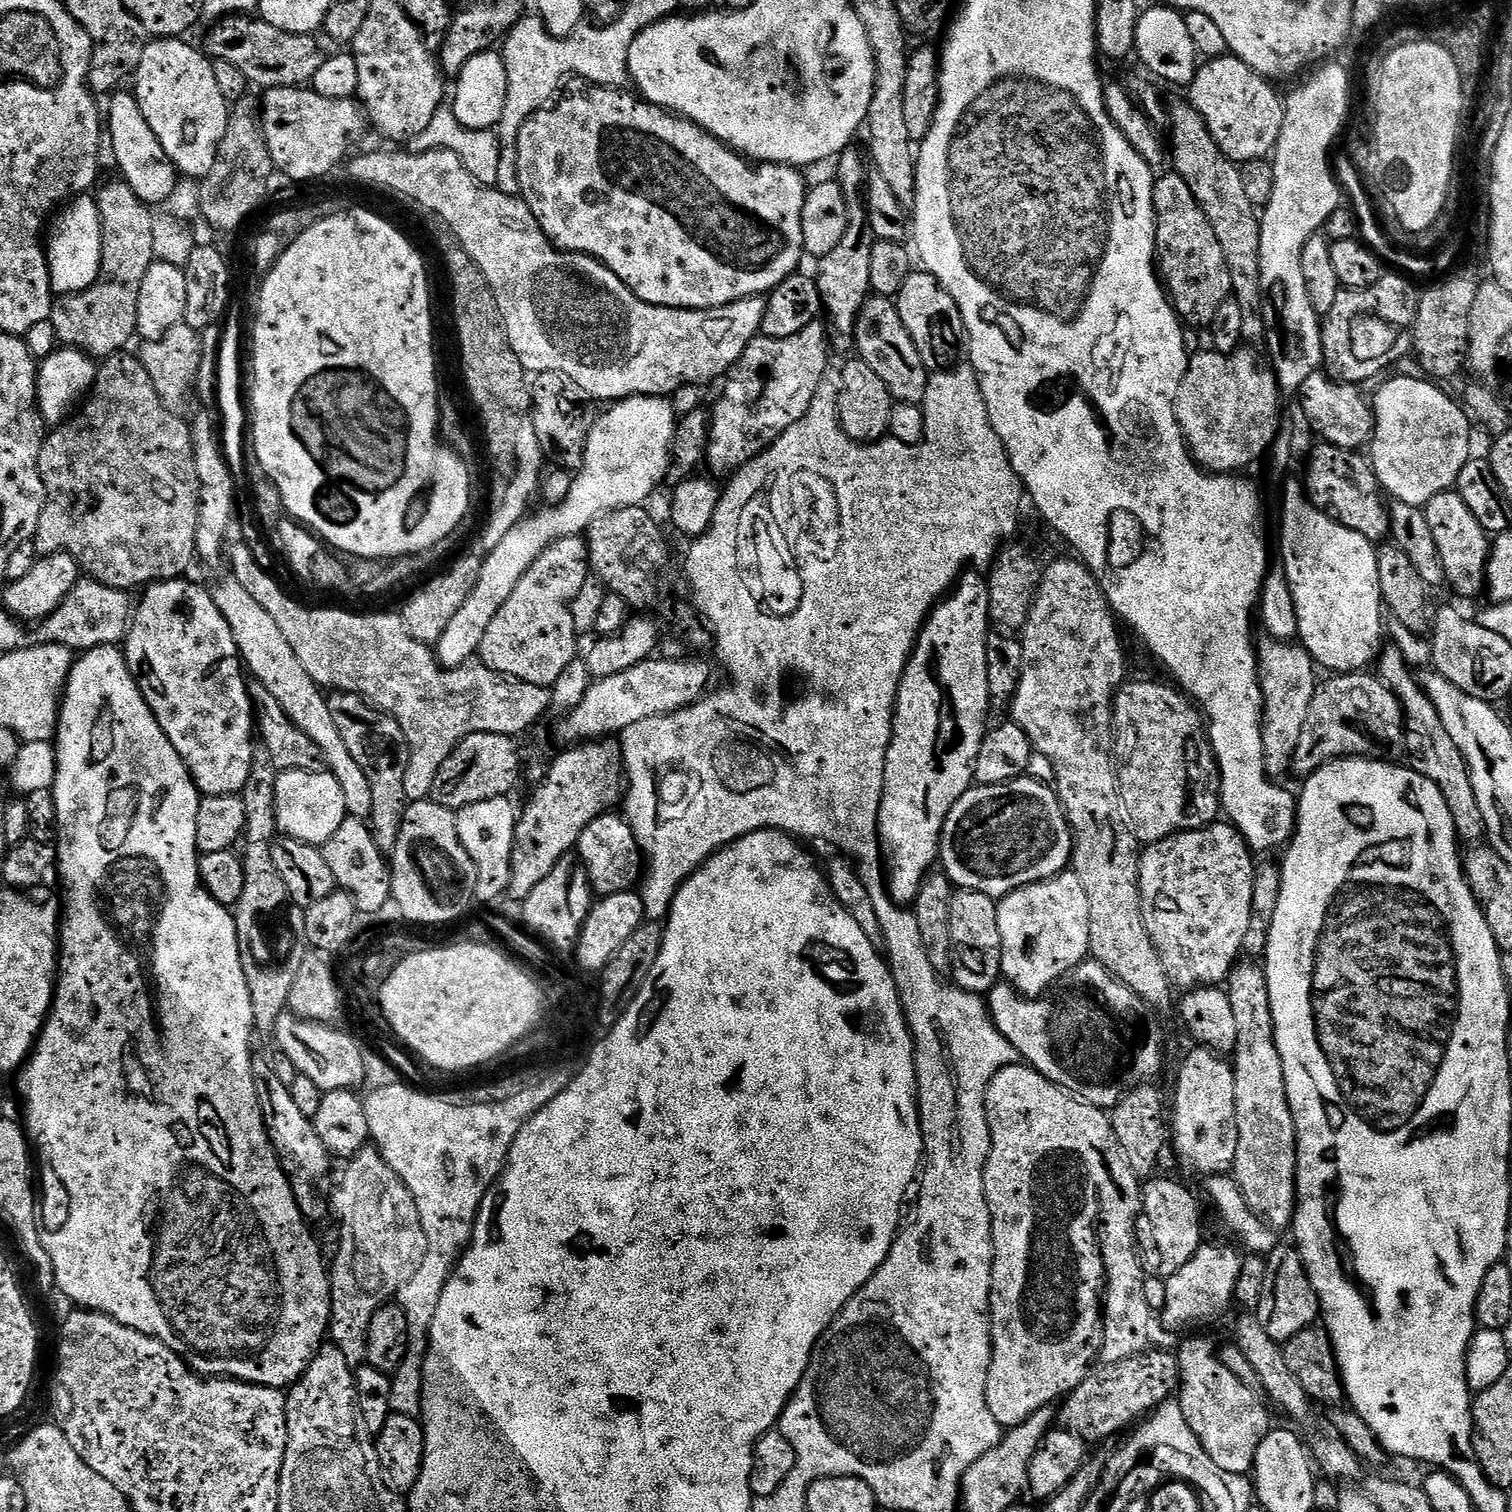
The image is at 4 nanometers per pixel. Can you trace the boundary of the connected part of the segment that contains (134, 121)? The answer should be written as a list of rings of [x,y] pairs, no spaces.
[[[120,90],[111,97],[112,105],[106,108],[106,136],[114,146],[116,168],[119,175],[149,206],[156,206],[159,200],[168,200],[176,192],[178,173],[174,162],[166,158],[166,150],[162,150],[162,142],[154,138],[154,130],[142,118],[142,110],[138,106],[135,95],[131,91]]]

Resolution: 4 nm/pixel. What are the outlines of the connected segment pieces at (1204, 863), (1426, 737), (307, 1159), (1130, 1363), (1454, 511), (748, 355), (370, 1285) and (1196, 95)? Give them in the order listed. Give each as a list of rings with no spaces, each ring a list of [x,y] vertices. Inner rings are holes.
[[[1213,822],[1207,828],[1191,828],[1188,832],[1177,832],[1176,835],[1160,840],[1156,844],[1149,844],[1140,853],[1140,901],[1142,902],[1142,918],[1146,922],[1146,930],[1158,950],[1158,958],[1162,958],[1162,970],[1166,970],[1168,981],[1173,989],[1191,990],[1193,988],[1206,988],[1220,986],[1224,979],[1232,972],[1236,959],[1241,959],[1246,930],[1250,926],[1250,914],[1254,902],[1254,878],[1257,865],[1252,864],[1254,853],[1246,841],[1240,836],[1240,831],[1232,827],[1231,823]]]
[[[1395,646],[1387,648],[1379,653],[1378,675],[1380,681],[1392,691],[1404,708],[1404,723],[1408,730],[1406,756],[1410,761],[1410,767],[1430,782],[1434,782],[1438,790],[1442,790],[1446,798],[1446,806],[1450,806],[1450,814],[1454,818],[1457,837],[1463,843],[1465,840],[1468,846],[1479,845],[1486,836],[1484,819],[1478,808],[1478,798],[1474,794],[1474,782],[1470,782],[1470,770],[1466,758],[1462,750],[1454,746],[1454,738],[1450,738],[1446,726],[1442,726],[1442,718],[1438,718],[1438,710],[1434,710],[1434,704],[1424,692],[1421,681],[1417,677],[1416,680],[1412,677],[1414,669],[1402,656],[1402,650]]]
[[[260,1058],[253,1059],[252,1073],[268,1141],[272,1143],[278,1162],[290,1182],[290,1190],[298,1202],[298,1210],[309,1222],[324,1220],[330,1216],[330,1193],[334,1188],[334,1180],[332,1184],[328,1175],[332,1172],[332,1164],[334,1165],[333,1157],[329,1156],[326,1146],[322,1146],[322,1138],[318,1138],[311,1119],[297,1107],[286,1080],[284,1082],[283,1078]]]
[[[1145,1350],[1113,1364],[1100,1365],[1082,1386],[1068,1393],[1062,1404],[1064,1409],[1061,1407],[1058,1412],[1059,1423],[1095,1446],[1099,1440],[1108,1440],[1119,1432],[1127,1433],[1137,1422],[1155,1413],[1177,1391],[1180,1362],[1173,1353],[1171,1356],[1168,1352],[1152,1351]]]
[[[1455,490],[1434,494],[1434,498],[1430,498],[1430,502],[1424,505],[1423,511],[1441,556],[1447,587],[1452,587],[1460,596],[1476,596],[1479,592],[1483,593],[1488,574],[1490,537],[1482,530],[1482,526],[1478,526],[1478,518],[1470,514],[1466,502],[1462,502]]]
[[[820,320],[810,322],[806,330],[798,330],[798,334],[790,334],[790,338],[770,338],[761,334],[752,339],[727,377],[728,385],[724,393],[710,408],[708,448],[704,452],[704,459],[713,477],[731,477],[746,461],[753,460],[759,452],[765,452],[779,436],[784,436],[786,430],[790,430],[790,426],[794,426],[794,422],[804,417],[806,410],[810,410],[810,402],[814,402],[815,390],[829,375],[828,352],[828,330]]]
[[[365,1146],[358,1155],[353,1156],[347,1161],[344,1172],[344,1181],[339,1181],[338,1187],[334,1192],[334,1216],[340,1219],[340,1245],[336,1248],[336,1261],[330,1264],[330,1283],[332,1286],[332,1318],[330,1321],[330,1343],[338,1350],[342,1350],[346,1362],[353,1366],[360,1366],[368,1359],[366,1354],[366,1338],[370,1330],[370,1318],[374,1318],[374,1314],[378,1312],[383,1304],[393,1303],[394,1297],[400,1292],[402,1286],[406,1286],[406,1282],[410,1282],[410,1278],[414,1278],[414,1274],[418,1274],[418,1266],[422,1266],[422,1262],[426,1258],[426,1230],[422,1230],[422,1218],[418,1214],[418,1206],[414,1202],[414,1198],[410,1194],[410,1190],[398,1178],[398,1174],[394,1174],[394,1170],[390,1170],[390,1166],[386,1162],[386,1158],[382,1158],[382,1154],[374,1146]]]
[[[1231,54],[1220,56],[1218,59],[1205,61],[1188,85],[1188,102],[1198,110],[1210,130],[1211,137],[1218,143],[1219,149],[1226,154],[1228,160],[1237,164],[1246,161],[1267,159],[1275,151],[1285,122],[1283,99],[1276,94],[1274,87],[1267,79],[1260,77],[1254,69],[1246,66],[1240,59]]]

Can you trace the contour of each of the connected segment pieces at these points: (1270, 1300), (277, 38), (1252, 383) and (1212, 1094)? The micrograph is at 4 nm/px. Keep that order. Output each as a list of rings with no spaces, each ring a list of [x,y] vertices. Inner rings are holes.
[[[1280,1242],[1267,1257],[1266,1286],[1262,1286],[1262,1302],[1254,1314],[1266,1326],[1266,1334],[1283,1346],[1294,1334],[1302,1334],[1302,1330],[1313,1327],[1321,1319],[1318,1294],[1306,1274],[1306,1266],[1295,1247]]]
[[[237,14],[217,21],[207,38],[205,53],[215,60],[233,63],[245,74],[249,85],[270,88],[293,88],[311,83],[326,60],[315,35],[296,35],[278,29],[258,16]]]
[[[1200,350],[1189,359],[1188,369],[1178,386],[1176,395],[1176,420],[1184,432],[1184,443],[1193,460],[1213,474],[1236,474],[1260,455],[1267,453],[1276,441],[1280,428],[1280,399],[1282,393],[1276,376],[1256,361],[1255,351],[1237,350],[1218,352]]]
[[[1199,1046],[1193,1047],[1193,1049],[1193,1052],[1180,1064],[1180,1073],[1176,1076],[1176,1097],[1170,1100],[1170,1144],[1173,1149],[1176,1147],[1176,1152],[1180,1155],[1180,1160],[1186,1167],[1201,1172],[1205,1178],[1222,1176],[1231,1173],[1234,1154],[1238,1154],[1238,1122],[1236,1121],[1236,1107],[1234,1106],[1234,1074],[1236,1069],[1229,1061],[1228,1064],[1224,1061],[1227,1059],[1223,1055],[1213,1054],[1209,1049]]]

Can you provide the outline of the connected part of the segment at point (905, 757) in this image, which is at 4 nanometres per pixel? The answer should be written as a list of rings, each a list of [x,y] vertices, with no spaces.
[[[965,571],[952,591],[924,621],[924,629],[916,640],[912,656],[902,674],[896,695],[896,711],[892,713],[892,737],[886,750],[884,793],[878,810],[880,851],[886,861],[888,895],[895,904],[908,906],[915,901],[925,876],[937,867],[940,831],[944,829],[945,818],[958,798],[962,798],[962,794],[966,794],[974,784],[978,750],[984,741],[990,717],[986,686],[989,606],[987,579],[979,571]]]

